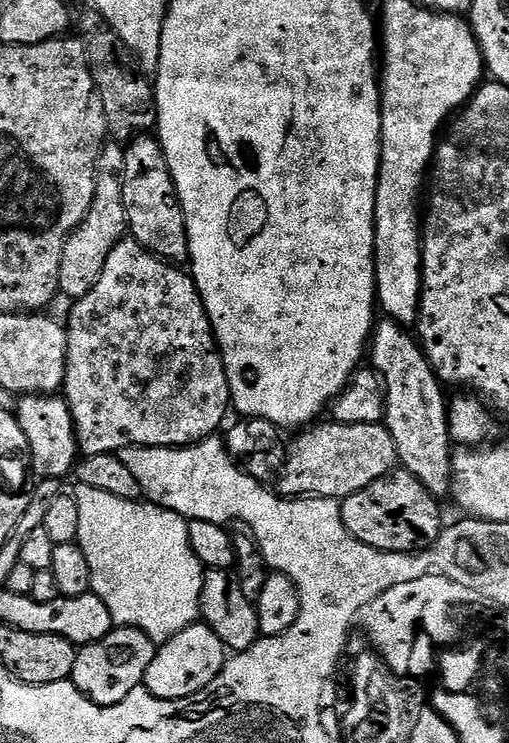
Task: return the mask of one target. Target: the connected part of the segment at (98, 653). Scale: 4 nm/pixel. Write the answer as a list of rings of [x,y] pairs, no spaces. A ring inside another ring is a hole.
[[[113,627],[106,638],[93,644],[83,645],[77,651],[71,681],[88,700],[106,706],[120,704],[130,690],[141,687],[146,670],[150,670],[150,662],[154,662],[154,654],[158,645],[146,633],[137,628]]]

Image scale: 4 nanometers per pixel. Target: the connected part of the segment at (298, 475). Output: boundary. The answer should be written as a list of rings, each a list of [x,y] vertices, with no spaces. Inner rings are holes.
[[[268,420],[239,421],[226,435],[226,447],[232,459],[244,471],[249,472],[258,483],[271,488],[277,496],[285,498],[311,498],[321,496],[327,500],[343,500],[350,494],[358,494],[358,490],[366,490],[370,482],[378,482],[378,478],[388,476],[398,464],[398,450],[394,446],[394,438],[390,438],[390,430],[383,422],[379,424],[337,424],[335,422],[316,422],[303,430],[297,431],[289,440],[284,440],[285,433]]]

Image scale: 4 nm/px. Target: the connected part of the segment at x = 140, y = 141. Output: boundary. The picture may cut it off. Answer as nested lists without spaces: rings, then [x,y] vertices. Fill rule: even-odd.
[[[155,135],[138,136],[125,147],[124,171],[120,173],[120,181],[131,239],[166,261],[187,261],[188,235],[184,211],[180,209],[180,195],[176,193],[176,183],[164,157],[164,147]]]

